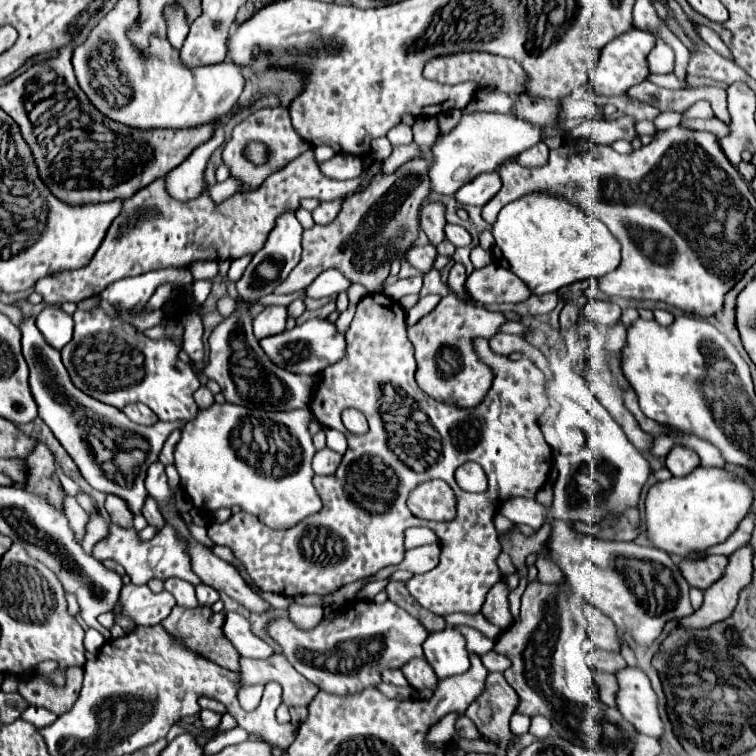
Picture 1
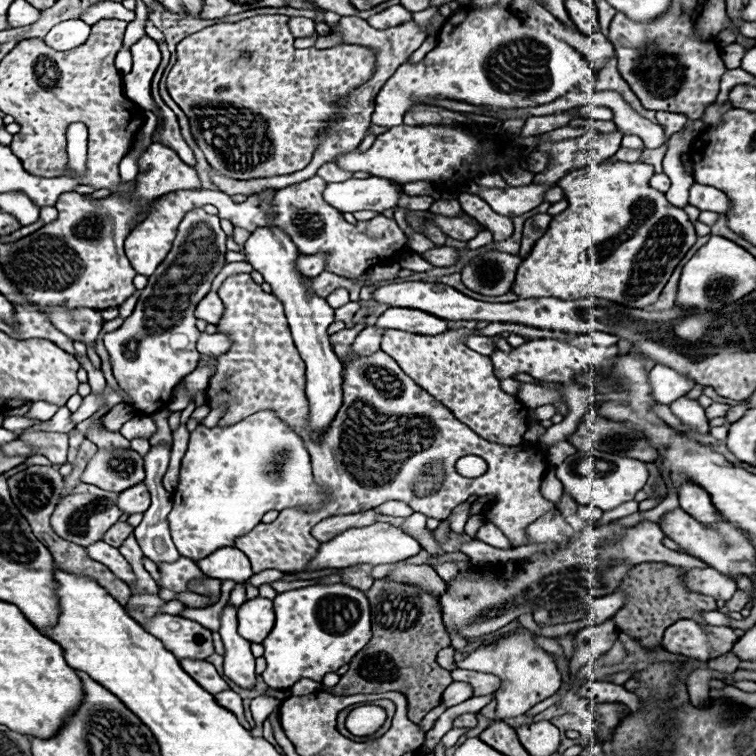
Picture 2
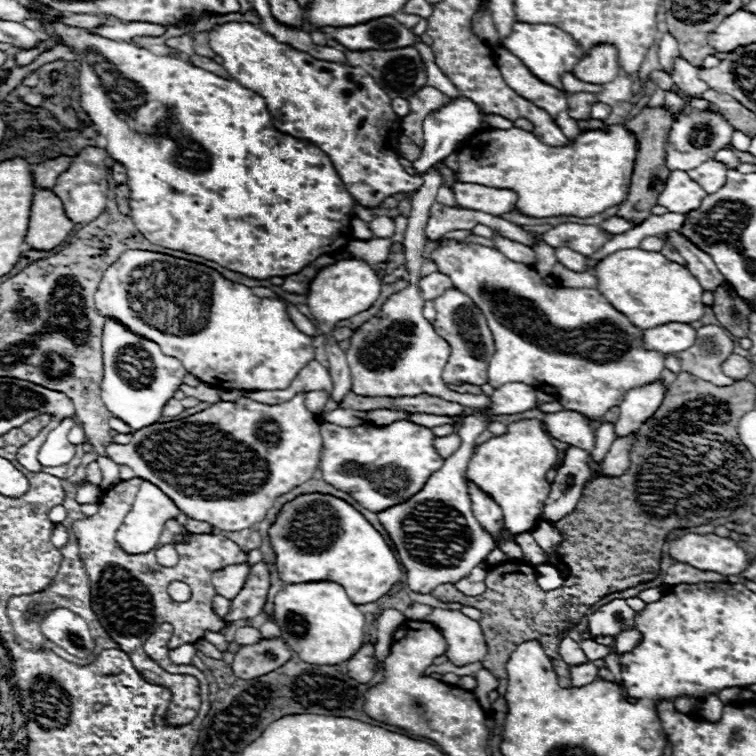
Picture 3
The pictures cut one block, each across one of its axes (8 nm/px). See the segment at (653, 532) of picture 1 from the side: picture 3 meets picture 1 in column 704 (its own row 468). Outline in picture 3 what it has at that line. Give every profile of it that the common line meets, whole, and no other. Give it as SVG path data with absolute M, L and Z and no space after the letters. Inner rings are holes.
M520 420L508 426L508 434L496 436L476 448L470 458L466 476L486 492L504 514L506 528L514 534L530 532L538 524L544 500L550 494L546 472L558 462L558 450L550 444L538 420Z

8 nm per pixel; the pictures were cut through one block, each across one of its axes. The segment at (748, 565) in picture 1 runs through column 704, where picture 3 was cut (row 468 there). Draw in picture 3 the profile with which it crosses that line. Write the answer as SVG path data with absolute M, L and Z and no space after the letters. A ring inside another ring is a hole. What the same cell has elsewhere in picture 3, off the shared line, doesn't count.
M626 436L626 438L616 438L608 456L600 462L594 464L590 462L592 472L602 472L600 476L620 476L628 470L630 460L628 460L628 450L634 444L634 436Z

